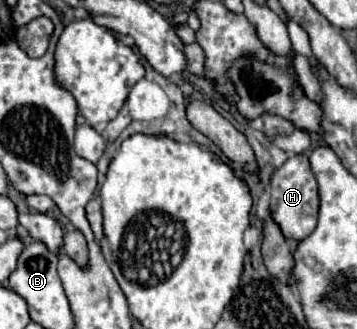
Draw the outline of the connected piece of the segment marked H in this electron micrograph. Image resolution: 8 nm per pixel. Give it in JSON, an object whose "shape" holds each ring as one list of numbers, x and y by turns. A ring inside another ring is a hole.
{"shape":[[304,154,286,160,270,178,270,214,272,220,282,228,286,240,304,240,318,220,318,186]]}

